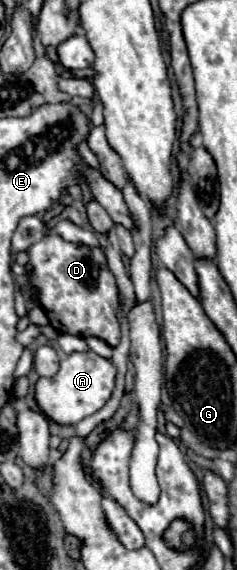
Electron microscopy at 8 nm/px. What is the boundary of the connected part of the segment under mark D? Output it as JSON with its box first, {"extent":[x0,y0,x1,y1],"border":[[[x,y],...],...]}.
{"extent":[27,234,121,348],"border":[[[45,234],[27,252],[31,258],[27,284],[37,288],[37,302],[47,312],[51,326],[59,332],[83,338],[97,336],[115,348],[121,340],[121,328],[115,314],[119,292],[115,278],[107,268],[107,258],[103,250],[83,244],[77,246],[57,234]]]}

